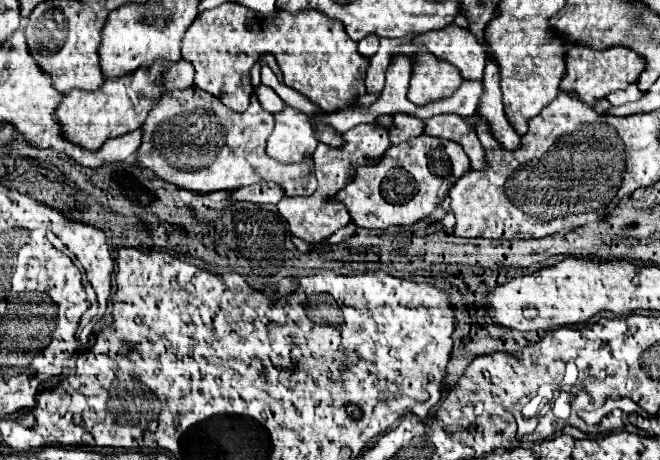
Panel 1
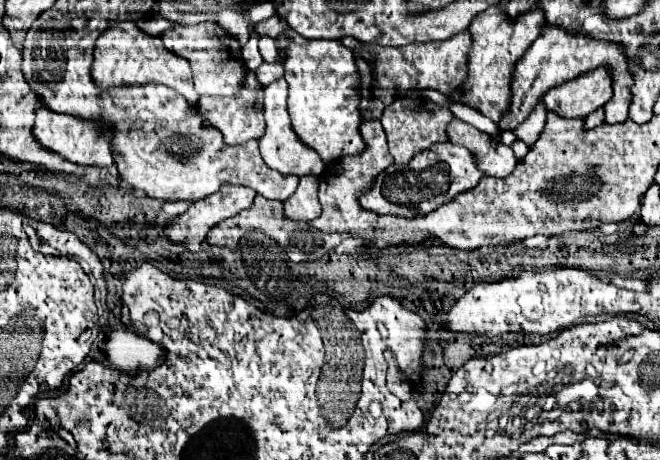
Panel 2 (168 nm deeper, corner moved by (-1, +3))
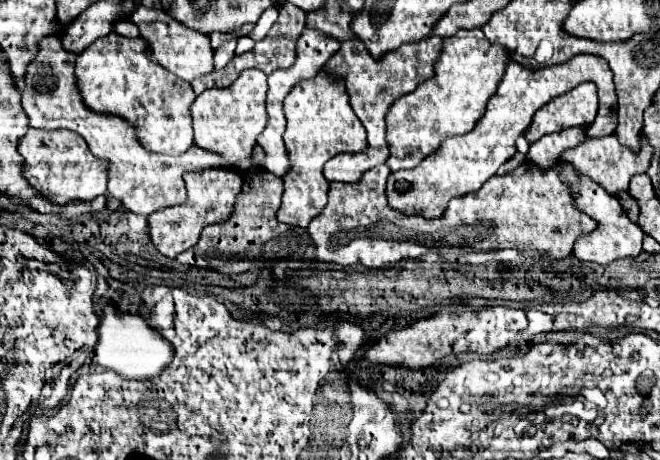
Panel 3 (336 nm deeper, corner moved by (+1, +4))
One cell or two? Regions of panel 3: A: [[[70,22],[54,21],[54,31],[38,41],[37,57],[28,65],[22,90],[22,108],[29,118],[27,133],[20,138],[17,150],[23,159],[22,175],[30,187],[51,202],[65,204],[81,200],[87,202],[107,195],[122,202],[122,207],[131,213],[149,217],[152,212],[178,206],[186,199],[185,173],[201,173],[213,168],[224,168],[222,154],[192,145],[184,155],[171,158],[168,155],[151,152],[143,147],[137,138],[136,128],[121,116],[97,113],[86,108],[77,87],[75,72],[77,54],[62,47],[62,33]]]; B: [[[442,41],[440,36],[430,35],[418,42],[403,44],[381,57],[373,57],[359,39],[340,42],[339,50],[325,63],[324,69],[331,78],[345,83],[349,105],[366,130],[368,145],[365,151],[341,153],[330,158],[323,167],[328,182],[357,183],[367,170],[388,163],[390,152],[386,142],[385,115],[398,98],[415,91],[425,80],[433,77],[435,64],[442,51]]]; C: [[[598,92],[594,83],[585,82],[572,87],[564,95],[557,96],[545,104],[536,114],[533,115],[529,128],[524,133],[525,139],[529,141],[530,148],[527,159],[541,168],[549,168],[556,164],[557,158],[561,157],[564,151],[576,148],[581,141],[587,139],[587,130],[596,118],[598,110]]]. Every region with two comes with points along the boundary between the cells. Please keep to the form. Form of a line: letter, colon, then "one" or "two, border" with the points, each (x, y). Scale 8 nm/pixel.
A: two, border (29, 126), (45, 130), (62, 127), (79, 135), (98, 158), (108, 162), (107, 194)
B: one
C: two, border (590, 124), (570, 126), (559, 131), (553, 131), (543, 135), (530, 145)

